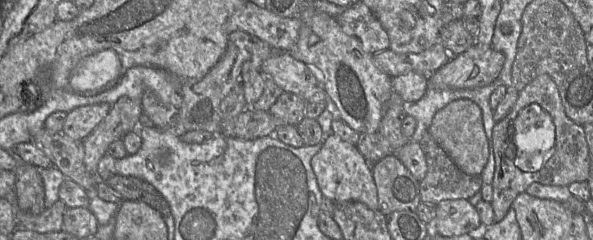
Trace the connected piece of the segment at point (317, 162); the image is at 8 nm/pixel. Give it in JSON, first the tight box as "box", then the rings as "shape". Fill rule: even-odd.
{"box":[311,133,379,210],"shape":[[[334,133],[325,136],[321,149],[311,159],[311,167],[323,196],[333,202],[361,202],[371,210],[379,210],[377,189],[370,163],[355,145],[343,141]]]}

